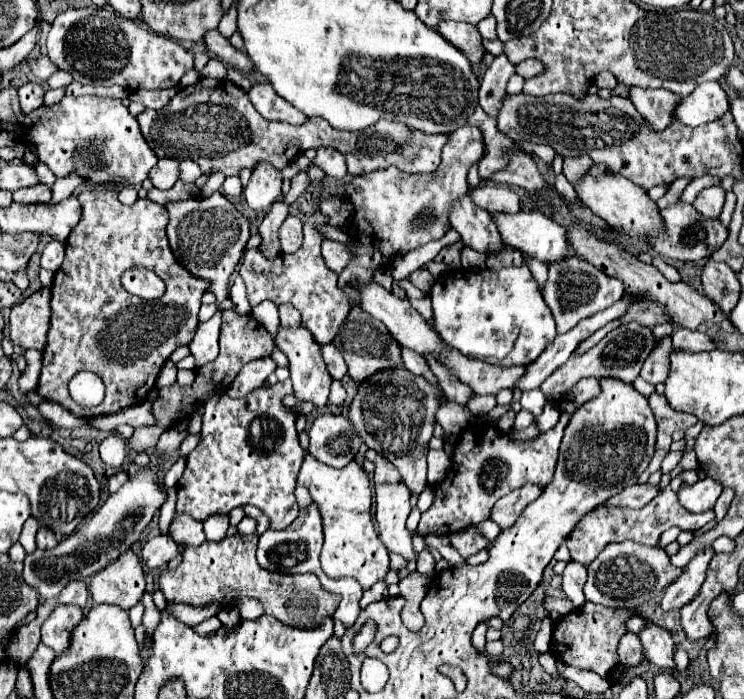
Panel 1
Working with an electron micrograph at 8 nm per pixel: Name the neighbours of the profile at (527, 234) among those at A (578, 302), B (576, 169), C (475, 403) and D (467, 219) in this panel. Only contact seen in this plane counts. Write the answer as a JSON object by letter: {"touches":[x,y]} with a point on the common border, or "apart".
{"A":{"touches":[560,260]},"B":"apart","C":"apart","D":{"touches":[497,228]}}

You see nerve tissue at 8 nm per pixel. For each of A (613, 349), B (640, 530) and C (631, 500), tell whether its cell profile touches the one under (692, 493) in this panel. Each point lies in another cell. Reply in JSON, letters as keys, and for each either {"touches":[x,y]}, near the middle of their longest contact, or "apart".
{"A":"apart","B":{"touches":[688,509]},"C":"apart"}

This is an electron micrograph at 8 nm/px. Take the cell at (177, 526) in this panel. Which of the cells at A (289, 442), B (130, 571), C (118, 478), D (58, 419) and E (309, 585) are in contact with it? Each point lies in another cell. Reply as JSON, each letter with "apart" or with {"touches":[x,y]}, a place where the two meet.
{"A":{"touches":[190,515]},"B":"apart","C":"apart","D":"apart","E":{"touches":[197,545]}}

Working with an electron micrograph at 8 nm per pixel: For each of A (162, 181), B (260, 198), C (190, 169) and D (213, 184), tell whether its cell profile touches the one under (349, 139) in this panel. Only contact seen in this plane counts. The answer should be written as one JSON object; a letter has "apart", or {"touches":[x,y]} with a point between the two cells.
{"A":{"touches":[169,157]},"B":{"touches":[267,163]},"C":{"touches":[195,162]},"D":{"touches":[218,171]}}

